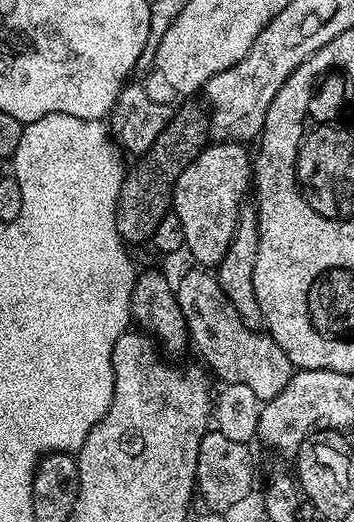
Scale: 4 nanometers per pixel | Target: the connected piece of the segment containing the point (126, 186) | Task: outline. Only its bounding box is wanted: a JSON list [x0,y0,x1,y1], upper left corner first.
[116,102,211,245]

